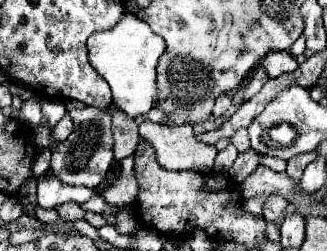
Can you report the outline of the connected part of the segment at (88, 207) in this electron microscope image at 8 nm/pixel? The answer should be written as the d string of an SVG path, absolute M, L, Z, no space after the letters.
M93 195L89 201L85 201L83 205L81 205L85 211L93 211L93 213L105 213L105 211L109 211L109 213L117 213L119 211L119 207L111 207L111 205L107 205L105 201L103 201L103 197L101 195Z

